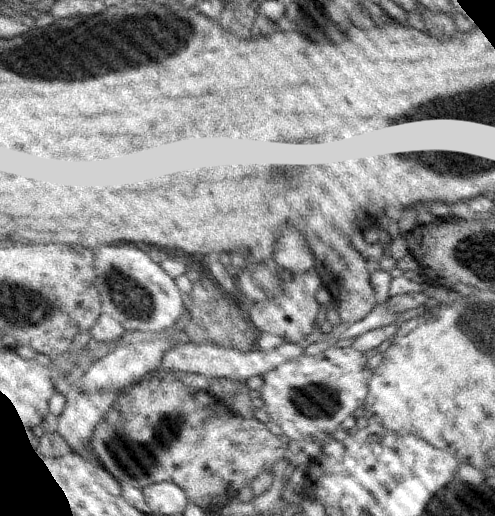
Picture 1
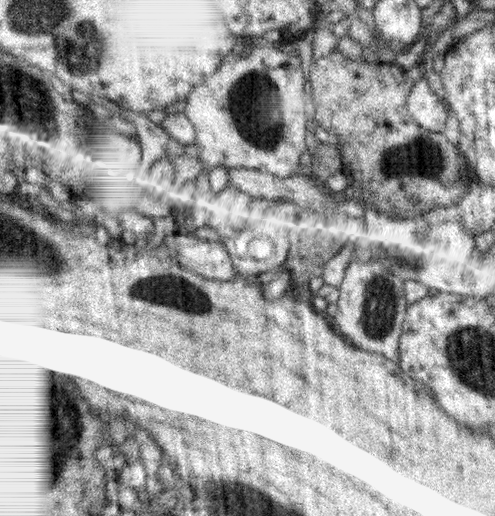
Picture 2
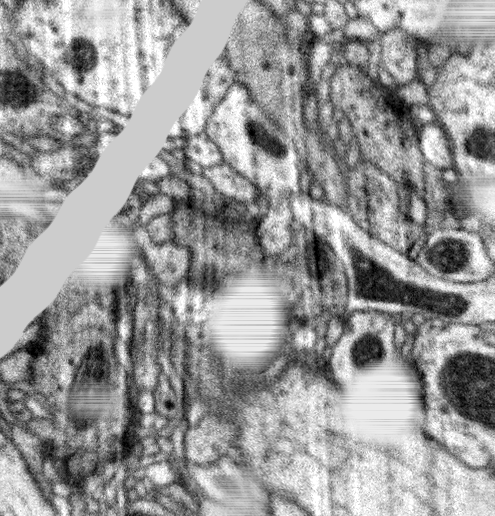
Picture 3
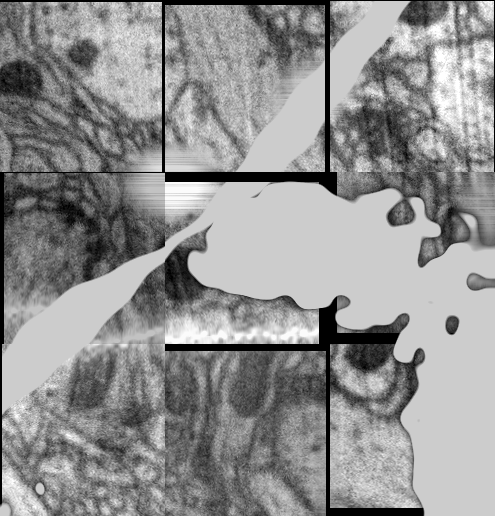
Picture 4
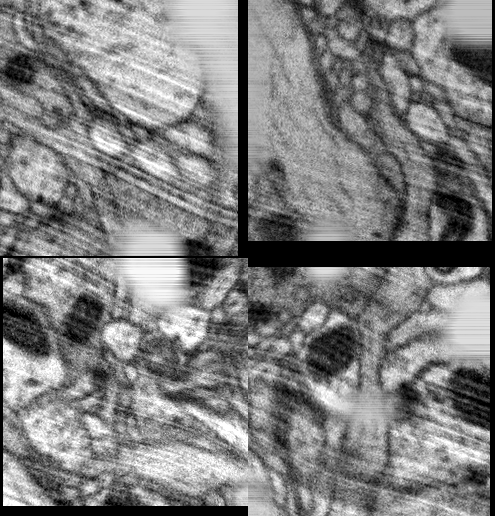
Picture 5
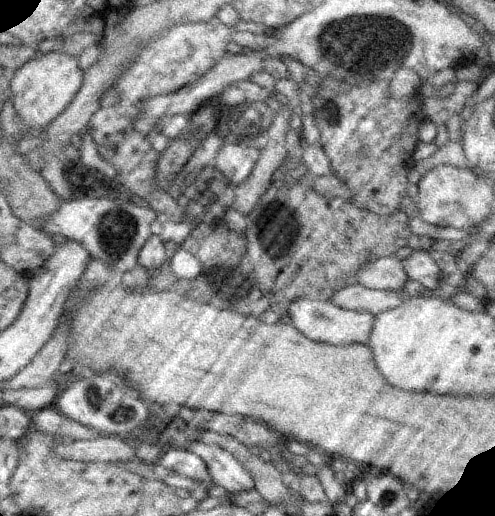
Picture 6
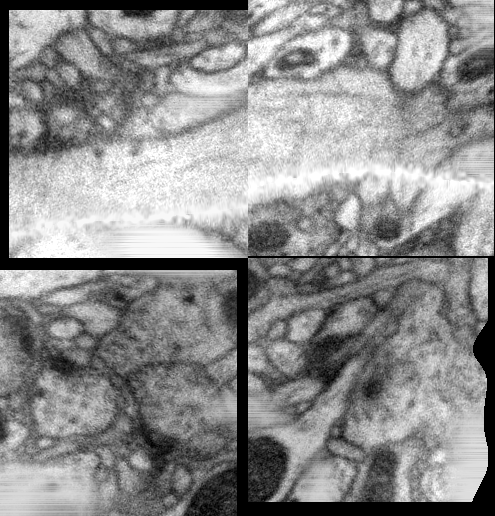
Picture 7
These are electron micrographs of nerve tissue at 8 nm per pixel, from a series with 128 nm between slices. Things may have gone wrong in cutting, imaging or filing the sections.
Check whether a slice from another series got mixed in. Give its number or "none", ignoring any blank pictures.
none

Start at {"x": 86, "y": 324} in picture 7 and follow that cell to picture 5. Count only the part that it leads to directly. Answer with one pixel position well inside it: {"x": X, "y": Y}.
{"x": 152, "y": 161}

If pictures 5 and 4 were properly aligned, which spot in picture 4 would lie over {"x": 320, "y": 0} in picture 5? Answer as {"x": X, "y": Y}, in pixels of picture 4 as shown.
{"x": 295, "y": 19}

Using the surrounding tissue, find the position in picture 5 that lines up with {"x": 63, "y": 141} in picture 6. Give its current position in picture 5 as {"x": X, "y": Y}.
{"x": 298, "y": 480}

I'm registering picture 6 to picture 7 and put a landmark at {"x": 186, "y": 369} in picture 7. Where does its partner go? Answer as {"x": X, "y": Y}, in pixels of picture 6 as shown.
{"x": 340, "y": 198}

